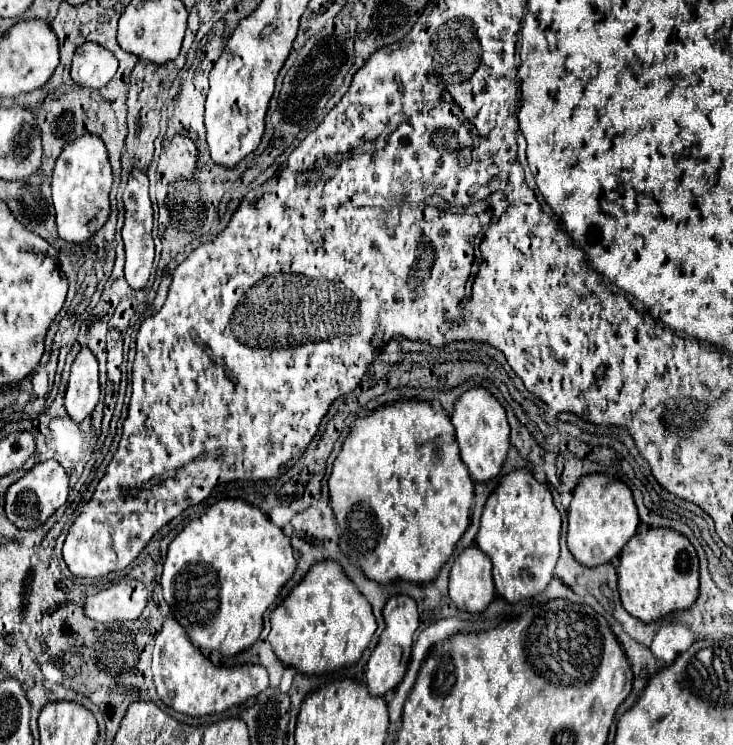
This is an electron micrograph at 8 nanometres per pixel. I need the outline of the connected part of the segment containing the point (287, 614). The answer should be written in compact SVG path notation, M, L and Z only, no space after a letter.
M325 560L317 562L271 612L269 642L283 666L295 668L307 676L319 676L353 666L369 646L375 630L377 622L371 604L359 594L357 586L343 574L337 562Z

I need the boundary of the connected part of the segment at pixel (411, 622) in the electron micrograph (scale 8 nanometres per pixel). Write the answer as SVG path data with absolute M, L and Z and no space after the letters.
M399 594L399 596L391 596L389 602L383 608L383 618L385 618L385 630L379 638L379 644L375 646L369 662L367 662L367 670L365 670L365 678L367 678L367 688L369 694L373 696L385 696L389 690L393 690L401 678L405 676L405 670L409 666L409 658L411 658L411 646L413 646L413 634L419 626L419 614L417 614L417 604L411 596Z

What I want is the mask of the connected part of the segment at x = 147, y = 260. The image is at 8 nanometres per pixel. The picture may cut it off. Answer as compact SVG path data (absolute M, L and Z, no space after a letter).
M133 170L123 192L125 204L125 224L123 224L123 242L125 242L125 280L133 290L141 290L151 274L153 268L153 238L151 238L151 224L153 224L153 208L149 200L149 180L141 170Z

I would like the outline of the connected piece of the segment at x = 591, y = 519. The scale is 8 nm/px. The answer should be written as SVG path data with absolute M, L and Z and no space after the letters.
M591 474L581 478L581 482L573 490L567 518L567 546L577 562L585 566L599 566L611 562L631 540L639 526L639 514L631 490L619 480L609 480L605 474Z

